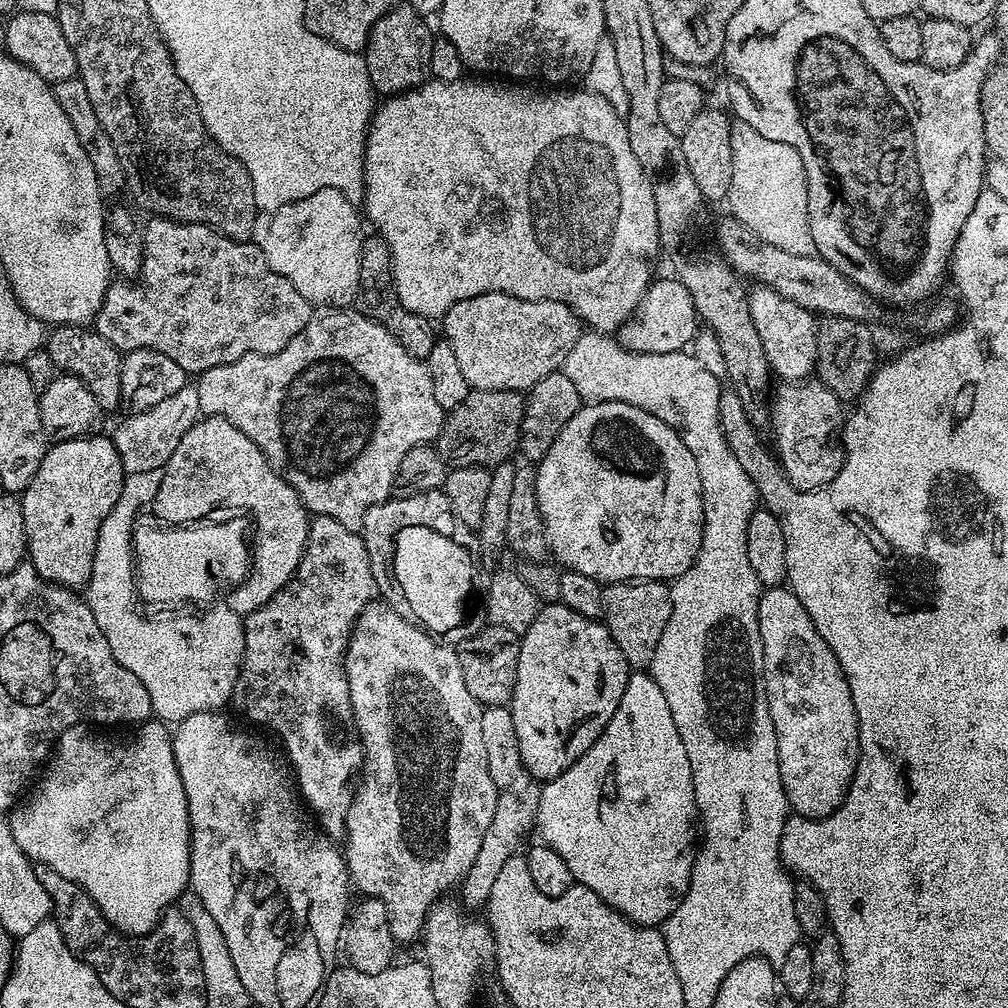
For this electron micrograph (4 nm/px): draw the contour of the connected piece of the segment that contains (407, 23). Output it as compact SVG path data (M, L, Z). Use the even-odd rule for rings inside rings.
M407 2L393 3L386 15L378 18L378 22L374 22L368 35L368 42L362 49L373 93L380 95L381 92L381 97L387 98L396 95L397 92L409 92L412 88L419 88L429 79L428 67L430 66L430 50L432 49L434 32L432 33L428 29L428 24L429 21L425 17L419 16Z

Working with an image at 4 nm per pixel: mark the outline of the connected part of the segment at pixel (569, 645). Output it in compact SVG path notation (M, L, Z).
M545 603L537 611L530 630L520 636L518 678L510 701L523 771L536 781L547 782L574 766L574 762L594 746L602 730L606 730L606 722L614 718L614 710L618 710L618 702L622 702L629 675L626 658L604 623L586 618L565 604Z

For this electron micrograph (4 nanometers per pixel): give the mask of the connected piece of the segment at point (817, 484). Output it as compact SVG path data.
M784 382L775 389L770 400L770 429L776 435L774 452L796 491L814 492L825 488L838 470L842 470L844 408L842 401L819 382Z

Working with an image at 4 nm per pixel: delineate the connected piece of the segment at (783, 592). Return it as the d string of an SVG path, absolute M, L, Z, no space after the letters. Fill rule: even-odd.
M787 587L764 588L761 591L758 602L758 620L762 638L762 654L764 655L764 689L768 695L770 718L774 722L776 731L778 770L782 774L782 786L788 799L788 806L797 816L804 816L807 820L820 820L824 816L834 814L834 810L838 810L838 806L842 806L850 782L854 778L854 770L858 766L860 739L858 738L858 714L854 710L854 698L848 694L848 683L842 674L842 666L838 666L838 658L834 658L834 650L830 650L830 646L826 646L822 634L818 634L814 622L810 622L810 614L806 614L806 606L802 606L802 602L798 602L798 598Z

